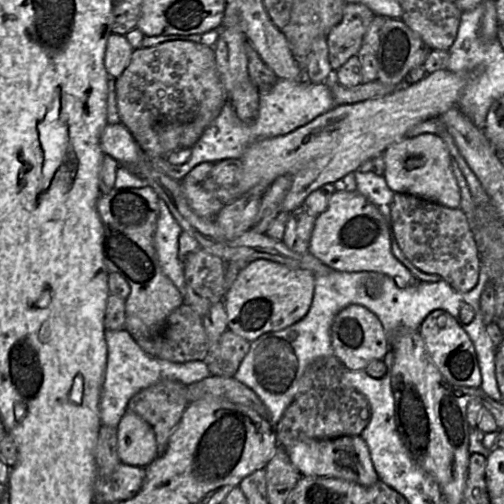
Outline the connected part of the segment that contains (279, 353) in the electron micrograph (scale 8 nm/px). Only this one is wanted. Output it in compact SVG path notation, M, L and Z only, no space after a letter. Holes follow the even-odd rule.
M480 268L476 286L468 292L460 293L444 280L436 283L418 281L412 286L399 288L392 278L382 273L331 269L326 275L315 276L313 301L306 316L282 330L265 333L253 341L234 377L257 394L269 411L269 422L276 427L296 397L306 367L318 357L334 355L331 325L335 316L345 307L359 304L372 311L381 321L389 339L400 329L419 331L425 318L434 310L440 309L453 316L471 339L482 375L481 389L492 400L502 402L495 374L497 348L488 336L480 309L480 298L488 280L486 271ZM463 305L469 305L474 311L473 319L467 324L460 317Z

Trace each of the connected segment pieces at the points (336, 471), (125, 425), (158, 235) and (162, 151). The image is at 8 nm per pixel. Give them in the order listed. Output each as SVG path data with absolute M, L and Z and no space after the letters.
M361 435L302 441L291 447L283 448L302 476L340 478L363 486L371 486L379 481L368 445Z
M127 410L117 430L118 455L122 463L146 467L158 457L155 432L138 414Z
M160 198L159 215L154 236L158 260L164 274L174 283L174 285L178 288L178 290L180 291L185 300L186 284L185 284L184 264L180 261L178 253L179 237L182 231L183 229L173 216L167 203L162 198Z
M172 40L162 42L155 46L135 48L130 62L123 73L116 80L116 100L121 123L123 123L133 135L136 142L148 156L164 156L182 150L192 148L201 138L204 131L218 117L227 101L225 88L220 80L216 65L215 51L211 46L202 43L183 40Z

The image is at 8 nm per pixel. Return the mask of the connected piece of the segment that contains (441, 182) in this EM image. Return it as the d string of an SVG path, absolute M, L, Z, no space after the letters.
M435 134L404 137L383 153L384 177L395 193L408 194L448 208L459 208L460 189L453 174L451 156L444 140Z

